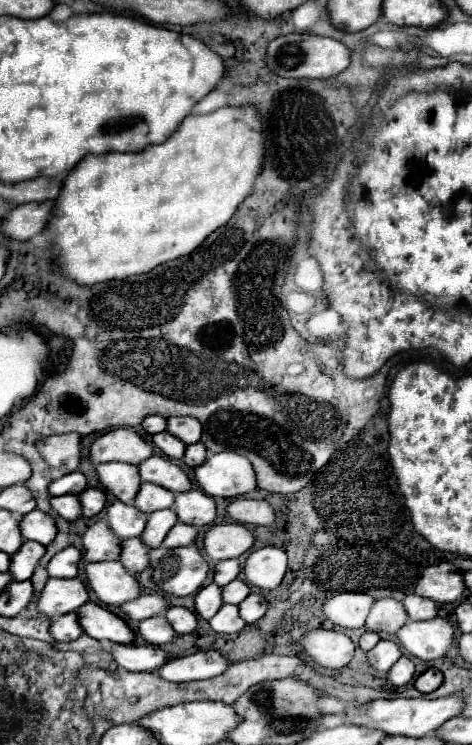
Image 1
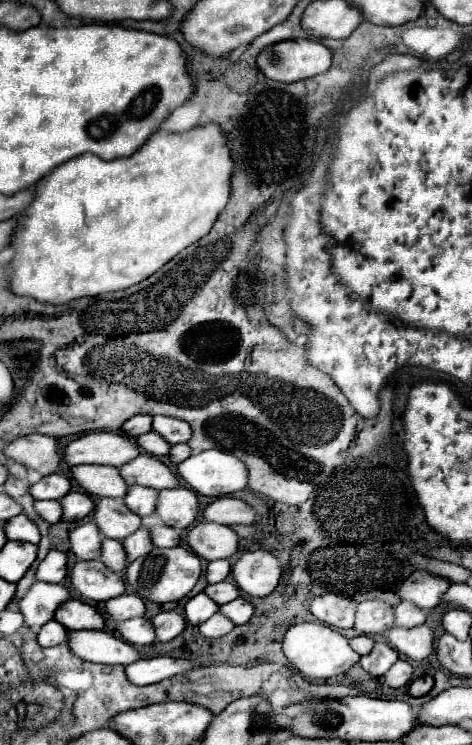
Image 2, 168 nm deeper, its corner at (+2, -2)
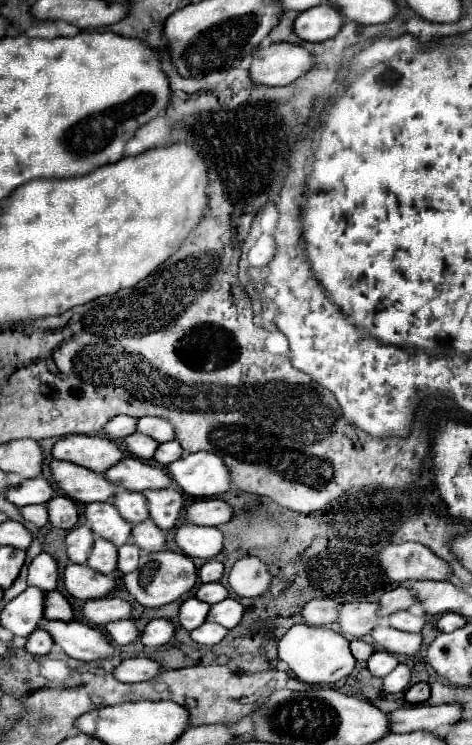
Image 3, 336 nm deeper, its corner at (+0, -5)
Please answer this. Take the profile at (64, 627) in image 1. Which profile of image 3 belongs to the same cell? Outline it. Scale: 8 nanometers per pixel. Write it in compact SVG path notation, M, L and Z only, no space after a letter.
M36 629L30 633L24 649L32 655L48 655L52 651L52 647L54 647L54 641L50 639L50 635L46 635L46 631L42 631L42 629Z

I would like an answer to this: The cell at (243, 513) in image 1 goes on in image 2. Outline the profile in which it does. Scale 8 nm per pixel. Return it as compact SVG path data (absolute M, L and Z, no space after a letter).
M222 496L214 500L210 506L204 510L204 518L208 522L216 524L226 524L226 526L236 526L236 524L254 524L256 520L256 510L246 504L244 500L238 500L234 496Z

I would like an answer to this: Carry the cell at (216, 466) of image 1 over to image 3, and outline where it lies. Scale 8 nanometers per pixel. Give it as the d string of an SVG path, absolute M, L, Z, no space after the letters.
M198 451L168 465L172 479L190 497L212 497L230 489L230 475L218 455Z

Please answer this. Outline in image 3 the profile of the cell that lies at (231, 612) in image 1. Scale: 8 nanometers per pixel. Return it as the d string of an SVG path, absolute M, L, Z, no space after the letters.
M202 623L200 627L190 631L192 641L200 643L200 645L216 645L224 639L224 635L228 633L228 629L216 625L216 623Z

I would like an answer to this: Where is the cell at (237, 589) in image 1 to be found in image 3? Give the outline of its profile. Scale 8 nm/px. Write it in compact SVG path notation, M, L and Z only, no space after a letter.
M202 583L194 597L204 601L204 603L214 605L214 603L218 603L218 601L228 597L228 589L224 585L220 585L220 583Z

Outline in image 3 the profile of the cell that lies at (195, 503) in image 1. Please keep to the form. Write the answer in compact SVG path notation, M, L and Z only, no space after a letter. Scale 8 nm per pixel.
M166 487L166 489L158 489L158 491L144 491L142 495L148 501L150 519L160 529L174 529L180 519L182 507L184 507L182 493L172 487Z

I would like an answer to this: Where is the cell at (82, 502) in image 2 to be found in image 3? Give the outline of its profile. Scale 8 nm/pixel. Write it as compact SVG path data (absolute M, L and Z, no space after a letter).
M58 495L58 497L52 497L48 503L48 521L58 527L58 529L72 529L78 521L78 507L72 499L64 497L64 495Z

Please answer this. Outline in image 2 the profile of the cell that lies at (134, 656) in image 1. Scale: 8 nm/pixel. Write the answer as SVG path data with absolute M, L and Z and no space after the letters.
M100 630L70 632L68 646L82 660L96 662L96 664L128 666L142 658L132 644L114 638L112 632L100 632Z

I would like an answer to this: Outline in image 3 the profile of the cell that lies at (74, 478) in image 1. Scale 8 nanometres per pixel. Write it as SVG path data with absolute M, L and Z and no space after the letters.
M34 477L34 479L24 479L18 485L10 485L6 489L6 499L10 503L14 503L16 507L22 505L34 505L34 503L48 503L54 497L52 485L42 479L42 477Z

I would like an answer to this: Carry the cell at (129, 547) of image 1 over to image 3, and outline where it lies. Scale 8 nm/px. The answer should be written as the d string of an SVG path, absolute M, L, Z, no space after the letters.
M96 537L86 563L104 575L112 575L116 571L116 561L118 561L118 547L114 547L114 543L102 537Z

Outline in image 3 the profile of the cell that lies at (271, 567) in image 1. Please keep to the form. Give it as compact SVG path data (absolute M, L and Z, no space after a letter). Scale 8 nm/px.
M244 557L232 567L228 585L238 597L258 597L270 587L270 571L258 557Z

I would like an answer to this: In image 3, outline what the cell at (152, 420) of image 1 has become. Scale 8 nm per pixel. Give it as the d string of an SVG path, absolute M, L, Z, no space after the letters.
M116 415L116 417L112 417L112 419L104 425L104 433L106 433L108 437L122 439L122 437L126 437L126 435L130 435L130 433L136 431L136 429L134 429L134 423L136 423L134 417Z

